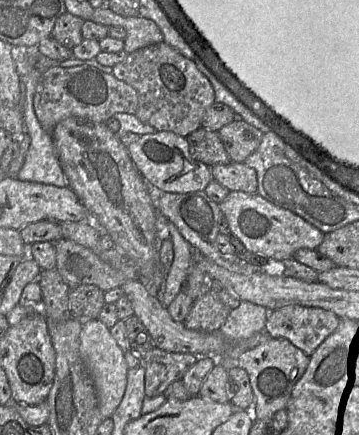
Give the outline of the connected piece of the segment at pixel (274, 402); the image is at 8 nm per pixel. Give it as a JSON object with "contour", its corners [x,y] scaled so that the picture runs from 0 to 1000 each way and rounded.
{"contour":[[[749,777],[663,821],[660,844],[682,848],[694,862],[713,963],[758,961],[772,945],[797,940],[811,901],[850,857],[861,832],[864,818],[794,777]]]}

